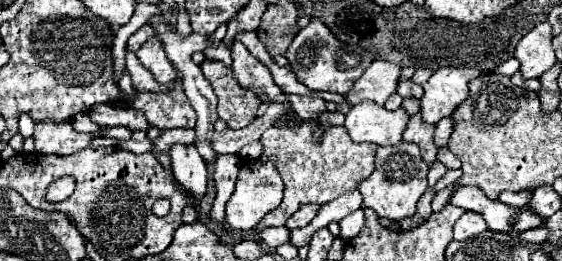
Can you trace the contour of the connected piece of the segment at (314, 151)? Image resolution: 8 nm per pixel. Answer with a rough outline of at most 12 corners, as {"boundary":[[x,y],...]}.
{"boundary":[[312,122],[260,142],[284,180],[282,204],[256,226],[284,226],[372,174],[378,146]]}

